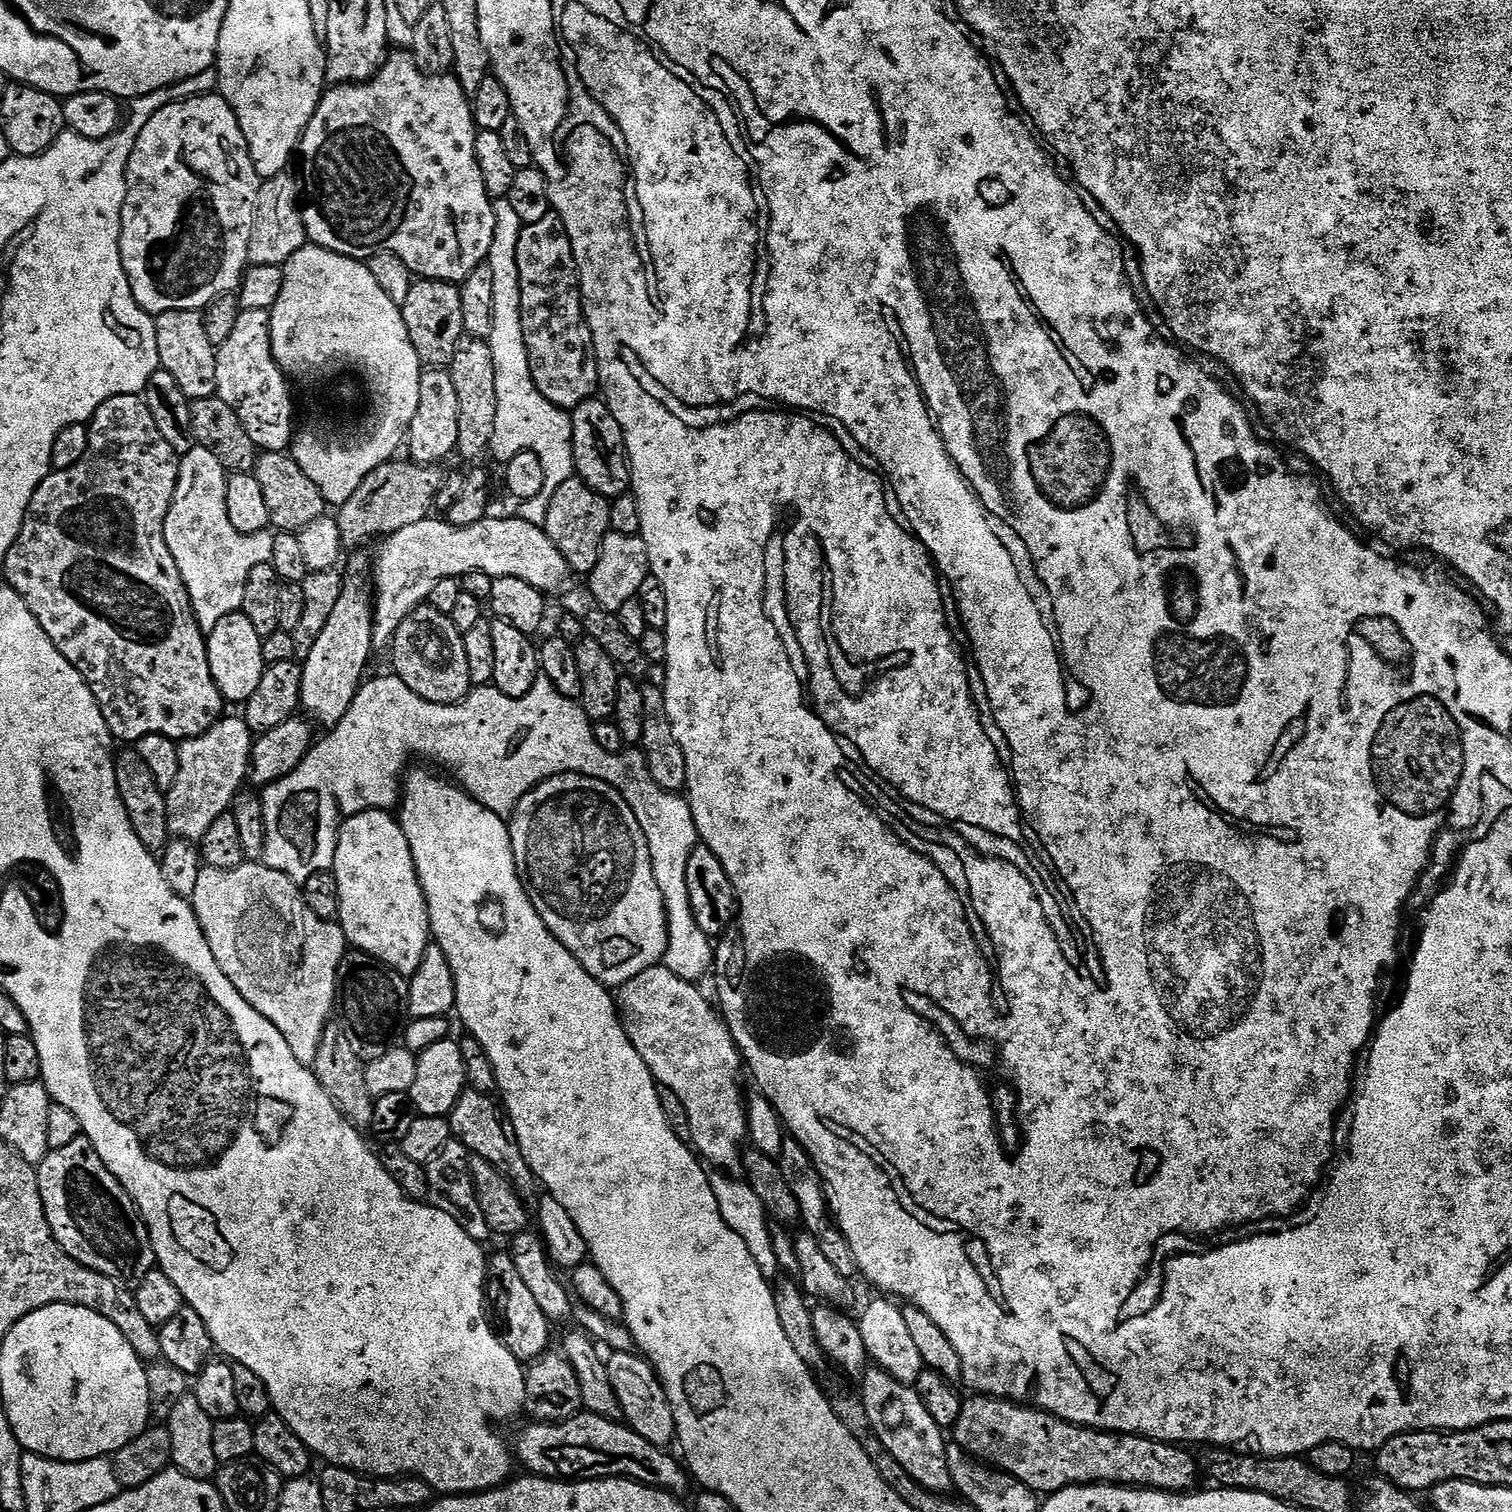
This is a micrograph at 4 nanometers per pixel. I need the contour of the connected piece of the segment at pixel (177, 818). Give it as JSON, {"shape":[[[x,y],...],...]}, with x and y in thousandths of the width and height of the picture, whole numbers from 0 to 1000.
{"shape":[[[151,476],[145,476],[136,485],[118,490],[118,515],[110,524],[111,549],[114,554],[132,557],[139,546],[153,535],[153,528],[165,515],[168,485],[161,476]]]}

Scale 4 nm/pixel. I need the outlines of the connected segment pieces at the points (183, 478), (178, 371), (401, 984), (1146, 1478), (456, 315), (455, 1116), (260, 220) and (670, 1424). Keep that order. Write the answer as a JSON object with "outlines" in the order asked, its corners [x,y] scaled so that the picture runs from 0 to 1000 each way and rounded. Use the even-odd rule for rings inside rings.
{"outlines":[[[[130,295],[126,296],[125,299],[121,300],[119,312],[121,313],[118,316],[114,334],[110,341],[108,355],[110,356],[110,361],[112,361],[112,366],[115,366],[115,372],[118,372],[118,380],[120,380],[120,385],[124,391],[124,395],[127,399],[130,411],[132,412],[133,415],[140,417],[142,414],[144,414],[144,411],[147,411],[147,409],[149,409],[149,406],[159,404],[160,393],[163,393],[163,382],[165,382],[165,377],[168,377],[168,374],[173,374],[179,371],[181,366],[181,354],[177,351],[169,352],[168,353],[160,353],[157,351],[155,351],[155,348],[152,348],[152,340],[149,340],[149,321],[151,321],[151,313],[146,308],[144,303],[142,303],[142,300],[139,300],[139,298]]],[[[112,205],[105,207],[103,212],[106,244],[111,246],[115,253],[118,253],[124,265],[142,262],[144,255],[144,229],[140,228],[136,222],[134,206]]],[[[228,630],[222,645],[222,669],[234,697],[241,702],[253,700],[263,690],[270,672],[270,648],[241,630]]],[[[661,923],[641,924],[637,927],[629,952],[641,963],[669,976],[686,988],[702,987],[713,981],[737,981],[781,988],[792,983],[792,966],[785,957],[708,942],[688,931]]],[[[276,185],[271,189],[271,194],[266,202],[269,218],[278,241],[294,243],[298,241],[300,234],[308,220],[306,213],[306,194],[301,188],[292,185]]],[[[308,721],[298,737],[300,752],[304,754],[312,765],[321,766],[321,769],[324,769],[327,774],[331,775],[341,785],[345,792],[349,792],[349,790],[356,786],[356,781],[351,774],[348,766],[345,766],[345,758],[343,755],[335,735],[325,727],[326,726],[322,722]]],[[[185,114],[181,118],[174,120],[171,126],[171,134],[168,142],[168,152],[164,166],[165,175],[186,176],[190,174],[190,171],[201,162],[204,161],[201,151],[201,142],[200,140],[200,127],[197,124],[197,119],[190,114]]],[[[405,894],[401,901],[402,911],[406,917],[406,922],[410,928],[412,938],[416,944],[419,944],[427,954],[441,958],[442,954],[447,952],[446,933],[439,921],[439,916],[434,910],[434,907],[425,896],[421,894]]]]}

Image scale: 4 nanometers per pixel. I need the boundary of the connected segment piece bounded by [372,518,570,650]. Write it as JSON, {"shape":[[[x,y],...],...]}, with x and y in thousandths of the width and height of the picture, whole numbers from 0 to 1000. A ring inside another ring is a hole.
{"shape":[[[321,343],[312,347],[302,349],[296,343],[288,343],[274,345],[274,348],[263,351],[252,359],[254,360],[249,370],[247,368],[247,429],[256,429],[259,427],[259,420],[265,412],[284,396],[286,390],[292,383],[321,378],[326,382],[345,382],[345,385],[351,385],[351,388],[360,393],[364,393],[367,389],[372,390],[376,386],[377,376],[374,369],[372,369],[369,361],[364,358],[356,347],[351,347],[343,343]]]}

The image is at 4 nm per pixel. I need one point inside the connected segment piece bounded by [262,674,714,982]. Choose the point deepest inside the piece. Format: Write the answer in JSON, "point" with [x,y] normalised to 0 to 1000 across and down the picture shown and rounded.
{"point":[329,495]}

